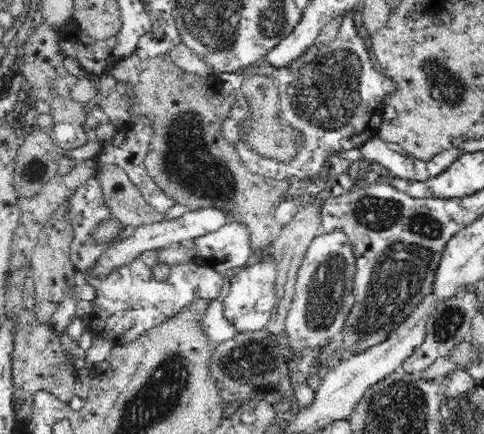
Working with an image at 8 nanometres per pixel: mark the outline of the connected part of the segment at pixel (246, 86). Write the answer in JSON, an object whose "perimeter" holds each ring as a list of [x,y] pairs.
{"perimeter":[[[248,74],[241,87],[249,104],[248,116],[237,122],[239,137],[248,144],[249,150],[257,155],[273,160],[275,163],[287,164],[295,160],[305,144],[305,134],[282,117],[279,88],[274,76],[266,74]]]}

